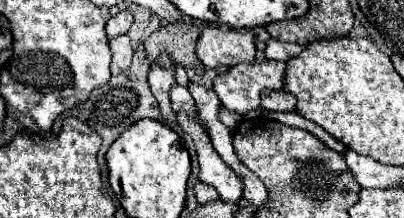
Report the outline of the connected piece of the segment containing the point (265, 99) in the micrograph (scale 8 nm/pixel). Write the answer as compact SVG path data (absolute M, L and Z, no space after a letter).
M288 91L260 93L260 107L266 111L296 111L296 97Z

